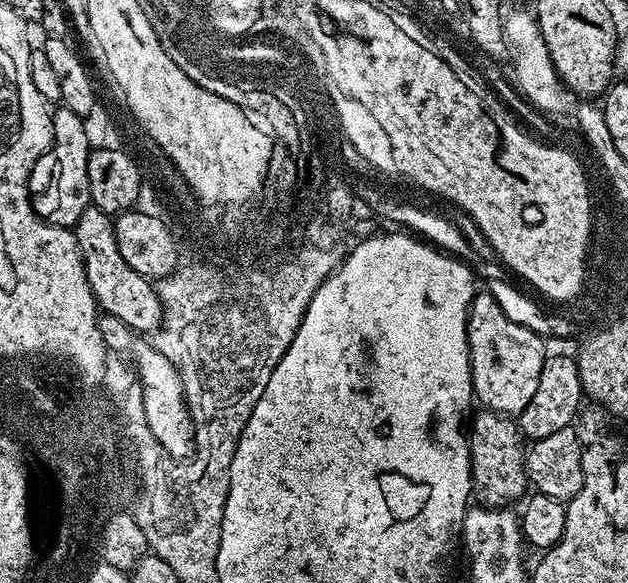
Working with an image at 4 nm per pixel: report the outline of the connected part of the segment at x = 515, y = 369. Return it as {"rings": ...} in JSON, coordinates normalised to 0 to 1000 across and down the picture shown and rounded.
{"rings":[[[768,499],[758,506],[752,516],[747,516],[747,528],[744,532],[744,587],[747,588],[747,616],[750,617],[750,666],[753,669],[753,681],[758,690],[763,688],[771,703],[780,705],[790,712],[825,712],[836,698],[836,691],[842,691],[842,684],[849,684],[849,671],[855,671],[855,650],[861,650],[861,630],[868,623],[868,616],[874,609],[874,599],[865,593],[866,580],[842,564],[842,561],[831,559],[820,554],[811,542],[804,540],[804,533],[798,530],[796,520],[777,499]]]}

